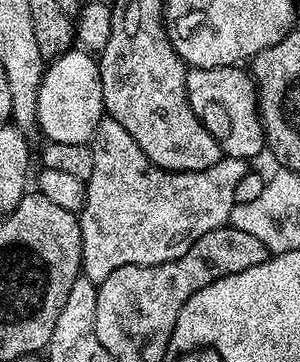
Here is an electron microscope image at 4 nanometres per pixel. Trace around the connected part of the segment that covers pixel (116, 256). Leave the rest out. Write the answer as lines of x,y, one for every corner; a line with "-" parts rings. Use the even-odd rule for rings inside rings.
111,118
101,120
90,147
94,154
94,174
86,181
88,193
78,219
84,247
82,268
97,286
110,278
114,270
122,270
122,266
150,266
182,258
202,234
225,227
236,204
234,190
242,176
250,171
249,161
224,156
205,172
168,172
150,162
150,158
142,154
142,146
130,138
126,126

